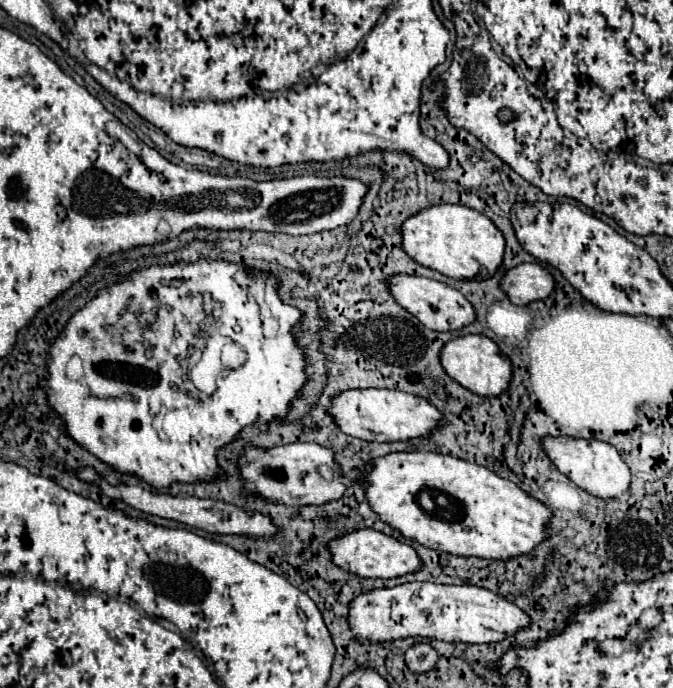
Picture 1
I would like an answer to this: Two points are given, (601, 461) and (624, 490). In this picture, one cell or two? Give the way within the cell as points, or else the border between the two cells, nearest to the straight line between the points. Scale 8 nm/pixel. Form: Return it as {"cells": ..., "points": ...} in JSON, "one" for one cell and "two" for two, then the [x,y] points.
{"cells":"one","points":[[621,481]]}

